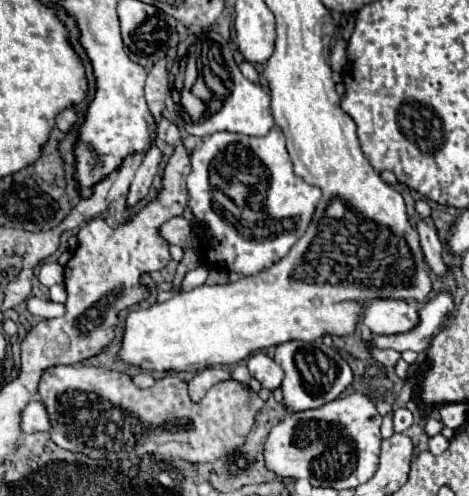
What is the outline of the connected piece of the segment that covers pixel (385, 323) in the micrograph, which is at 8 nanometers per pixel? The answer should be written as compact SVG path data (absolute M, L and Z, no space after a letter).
M371 300L363 312L363 324L373 334L399 334L417 324L417 310L405 300Z

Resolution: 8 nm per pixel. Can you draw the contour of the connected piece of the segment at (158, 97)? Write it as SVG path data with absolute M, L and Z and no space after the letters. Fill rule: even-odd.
M165 56L159 60L147 74L147 84L145 84L145 100L149 104L149 110L153 112L155 120L159 122L161 112L165 108L165 92L169 86L167 80L167 62L168 57Z

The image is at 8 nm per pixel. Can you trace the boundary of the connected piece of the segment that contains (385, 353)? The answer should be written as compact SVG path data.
M365 338L363 344L365 344L365 348L369 350L371 358L377 360L379 364L383 364L383 366L395 366L395 362L401 358L401 354L395 352L395 350L389 350L389 348L373 348L371 338Z

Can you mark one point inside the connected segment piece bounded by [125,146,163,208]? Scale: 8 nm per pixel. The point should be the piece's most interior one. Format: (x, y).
(141, 182)

